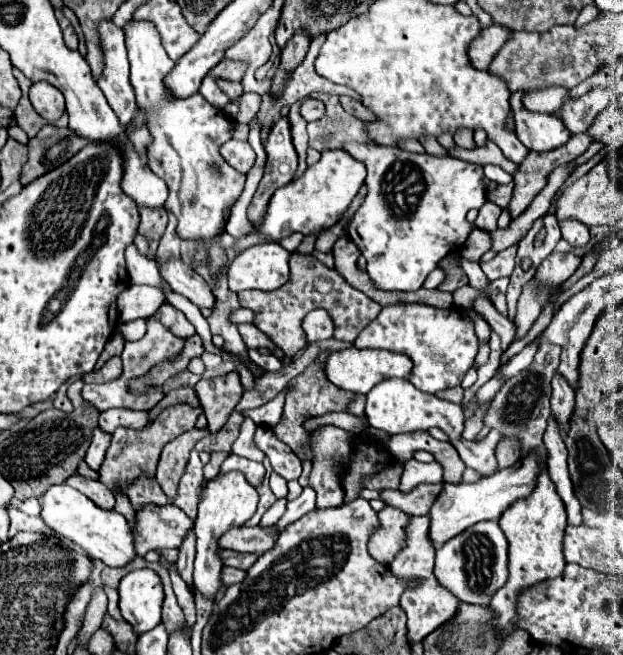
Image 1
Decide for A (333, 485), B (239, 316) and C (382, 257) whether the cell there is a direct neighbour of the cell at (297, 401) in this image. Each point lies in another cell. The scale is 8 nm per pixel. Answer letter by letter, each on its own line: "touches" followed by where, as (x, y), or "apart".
A: touches (311, 447)
B: apart
C: apart

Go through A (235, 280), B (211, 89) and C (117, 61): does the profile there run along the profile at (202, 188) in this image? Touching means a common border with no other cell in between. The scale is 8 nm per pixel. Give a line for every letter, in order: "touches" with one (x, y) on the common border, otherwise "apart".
A: apart
B: touches (208, 101)
C: touches (128, 69)

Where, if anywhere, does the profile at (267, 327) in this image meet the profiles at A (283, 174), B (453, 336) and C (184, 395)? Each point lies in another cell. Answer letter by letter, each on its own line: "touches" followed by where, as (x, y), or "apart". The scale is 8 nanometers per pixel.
A: apart
B: touches (366, 325)
C: apart

